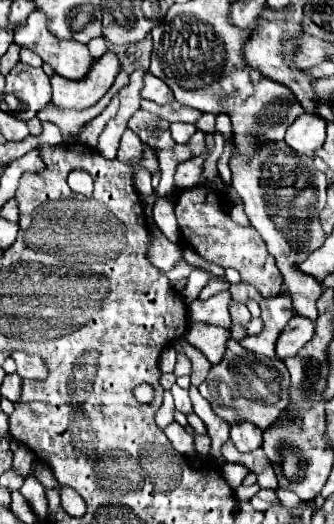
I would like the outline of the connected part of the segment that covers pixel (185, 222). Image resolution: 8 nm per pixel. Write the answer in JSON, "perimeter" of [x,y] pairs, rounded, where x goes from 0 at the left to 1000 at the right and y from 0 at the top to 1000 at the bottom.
{"perimeter":[[[581,355],[563,363],[539,363],[527,385],[527,412],[545,450],[539,469],[587,473],[587,481],[599,489],[617,489],[623,500],[713,515],[725,523],[725,534],[766,546],[772,557],[784,557],[784,565],[820,565],[844,553],[838,515],[826,511],[814,489],[802,489],[802,477],[790,473],[778,447],[766,447],[754,431],[725,435],[707,424],[695,424],[689,408],[665,401],[653,370],[629,355]]]}

